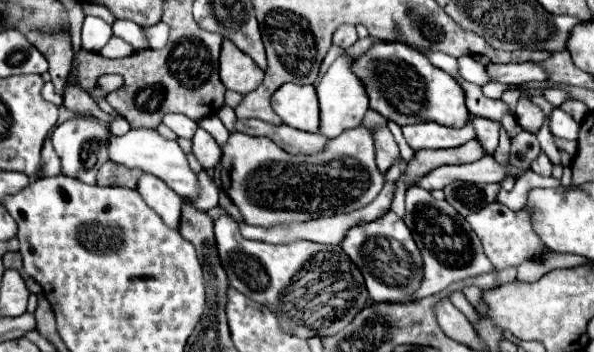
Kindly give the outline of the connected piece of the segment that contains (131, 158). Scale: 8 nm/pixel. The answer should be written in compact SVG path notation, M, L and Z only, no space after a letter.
M130 129L122 137L114 137L110 141L110 159L116 163L122 163L126 167L138 167L144 173L152 173L160 177L168 187L172 187L180 197L198 197L200 195L200 183L198 175L190 169L186 153L180 149L176 141L164 139L154 129Z

